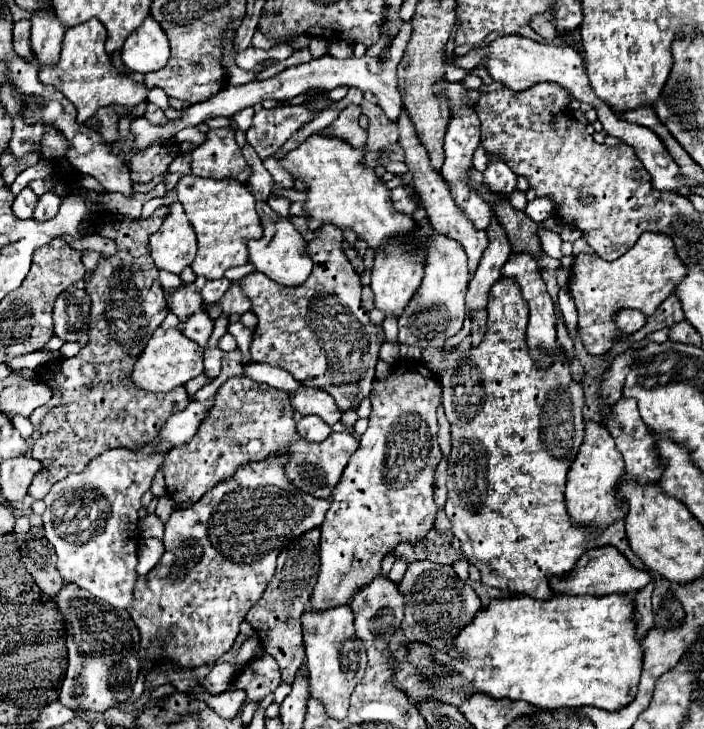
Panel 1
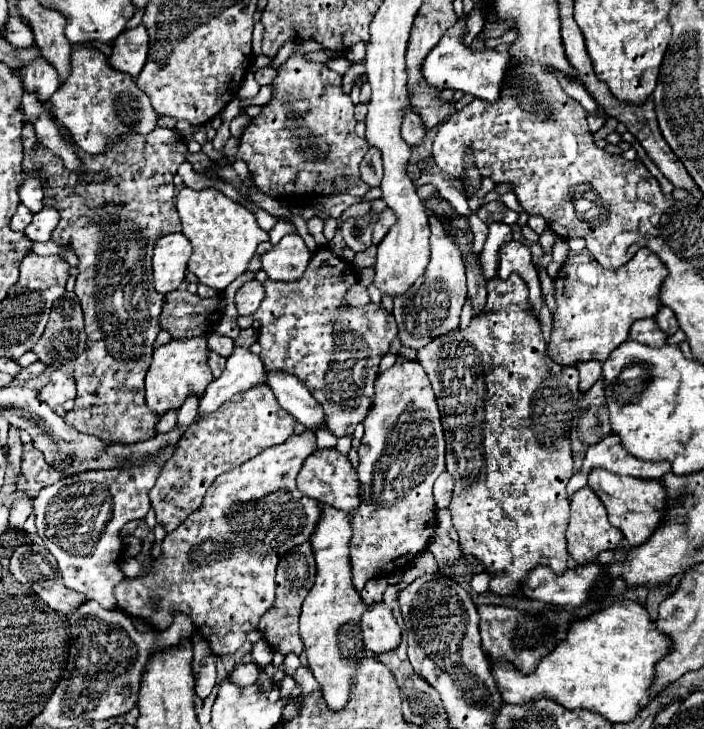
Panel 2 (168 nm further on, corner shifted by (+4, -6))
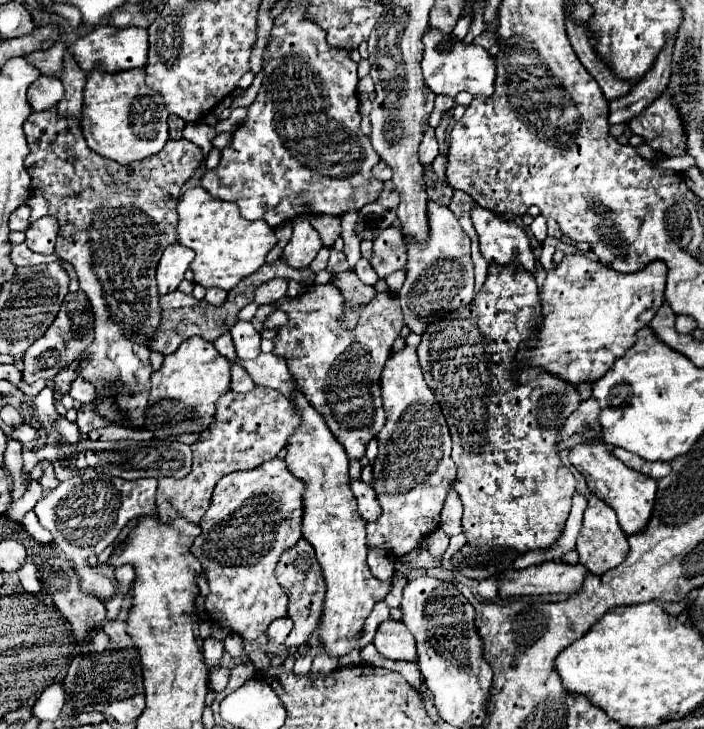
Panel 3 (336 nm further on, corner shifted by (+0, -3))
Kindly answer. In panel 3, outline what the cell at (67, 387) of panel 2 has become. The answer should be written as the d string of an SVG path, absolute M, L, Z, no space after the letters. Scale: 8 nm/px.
M76 377L76 379L72 381L68 393L70 393L70 397L74 397L74 399L80 401L80 403L90 403L90 401L94 401L94 397L96 397L94 385L88 383L88 381L82 379L82 377Z

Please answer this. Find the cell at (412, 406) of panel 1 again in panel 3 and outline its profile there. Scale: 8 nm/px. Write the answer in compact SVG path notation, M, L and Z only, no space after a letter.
M404 347L402 351L390 355L390 359L382 369L380 389L382 389L382 401L386 411L386 423L376 437L378 457L372 463L372 475L374 475L372 487L376 491L376 499L382 507L382 513L376 521L366 523L366 539L370 549L384 549L388 551L390 557L402 559L402 555L408 555L410 551L418 549L418 543L422 543L422 539L426 539L440 525L440 509L446 499L448 483L456 477L456 465L450 459L452 439L450 439L448 425L444 421L442 409L434 393L424 381L418 355L414 349Z

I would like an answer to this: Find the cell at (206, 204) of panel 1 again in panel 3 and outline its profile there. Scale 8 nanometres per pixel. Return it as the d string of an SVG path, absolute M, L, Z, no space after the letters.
M192 187L180 197L178 215L178 243L194 249L196 257L190 263L190 269L194 271L194 281L204 287L220 287L230 291L264 263L266 253L278 241L274 231L262 223L262 219L244 219L236 203L216 199L202 187Z

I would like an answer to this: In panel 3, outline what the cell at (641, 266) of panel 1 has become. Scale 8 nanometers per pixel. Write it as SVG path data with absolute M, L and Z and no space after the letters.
M582 253L566 255L542 285L544 321L538 343L530 351L522 347L516 359L560 375L574 385L600 379L632 347L636 331L646 327L664 303L666 273L668 267L662 261L652 261L636 273L618 273L588 261Z

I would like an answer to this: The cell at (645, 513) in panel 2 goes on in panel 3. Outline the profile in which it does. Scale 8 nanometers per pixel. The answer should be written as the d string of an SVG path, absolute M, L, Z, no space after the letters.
M594 441L588 445L578 445L570 451L570 463L584 475L588 489L602 501L606 501L618 515L618 523L626 535L640 533L648 525L656 499L656 481L648 475L632 471L624 463L620 463L610 447L602 441Z

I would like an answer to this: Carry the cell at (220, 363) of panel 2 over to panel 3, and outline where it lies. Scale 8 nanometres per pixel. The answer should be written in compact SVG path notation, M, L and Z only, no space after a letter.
M232 361L232 369L230 369L230 373L232 373L230 389L238 391L238 393L246 393L246 391L250 391L250 389L254 387L254 381L250 379L248 371L246 371L242 365L238 365L236 361Z

